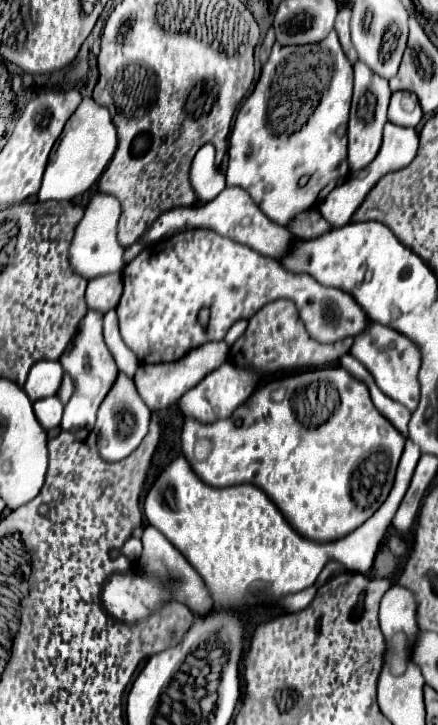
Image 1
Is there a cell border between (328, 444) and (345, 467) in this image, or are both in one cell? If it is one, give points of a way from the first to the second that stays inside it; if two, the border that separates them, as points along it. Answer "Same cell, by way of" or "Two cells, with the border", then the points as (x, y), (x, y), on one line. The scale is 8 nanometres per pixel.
Same cell, by way of (339, 456)

